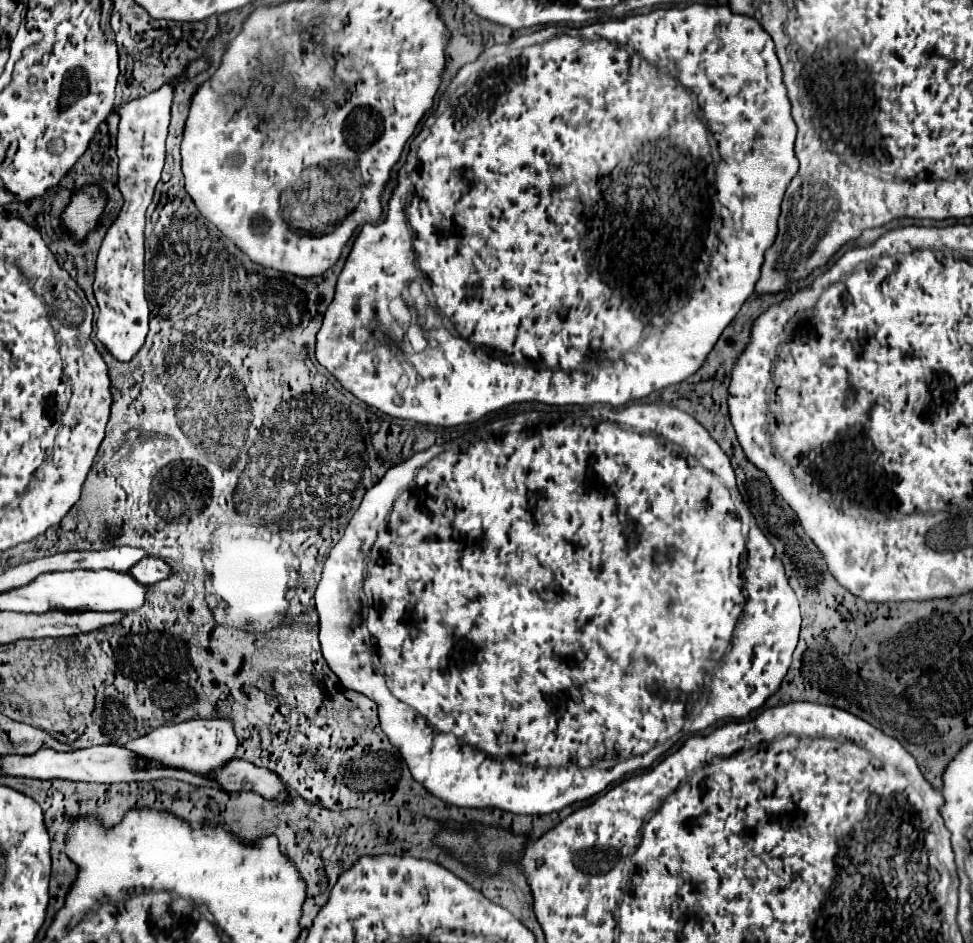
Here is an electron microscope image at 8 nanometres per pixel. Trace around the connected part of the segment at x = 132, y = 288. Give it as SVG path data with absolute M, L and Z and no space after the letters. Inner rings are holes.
M164 85L162 89L146 95L142 99L140 111L132 111L132 125L128 125L128 139L134 137L134 143L120 143L120 169L118 171L118 187L124 195L124 207L118 219L110 225L96 263L96 281L94 281L94 297L100 307L98 315L98 331L96 339L108 349L108 353L116 361L132 361L134 355L142 349L146 333L150 309L146 301L145 291L145 222L146 209L152 201L154 187L160 181L162 165L164 165L164 143L168 135L170 123L170 105L172 105L172 85Z

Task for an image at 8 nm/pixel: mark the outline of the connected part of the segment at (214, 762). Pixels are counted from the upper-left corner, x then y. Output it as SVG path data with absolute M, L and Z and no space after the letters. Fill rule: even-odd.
M194 719L154 729L152 733L138 737L132 743L126 743L124 747L150 759L160 759L172 767L182 767L194 773L214 773L234 759L238 739L234 735L230 719Z

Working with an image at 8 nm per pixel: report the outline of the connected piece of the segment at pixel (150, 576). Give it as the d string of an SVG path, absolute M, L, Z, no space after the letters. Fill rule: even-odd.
M146 557L142 559L138 565L134 565L130 569L130 573L140 581L140 583L158 583L162 579L168 579L168 575L172 573L172 567L158 557Z

